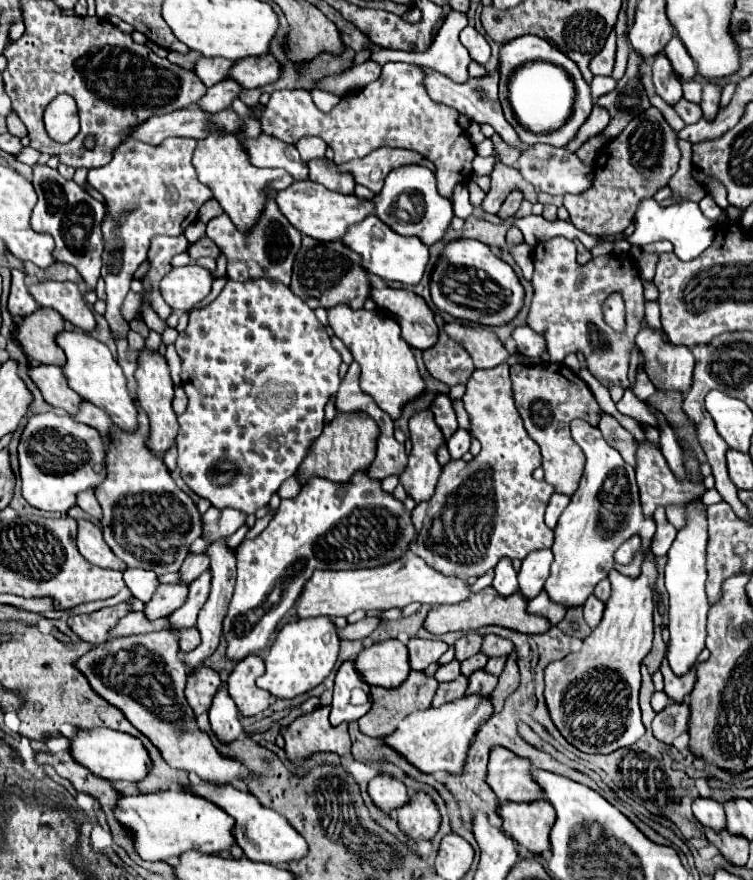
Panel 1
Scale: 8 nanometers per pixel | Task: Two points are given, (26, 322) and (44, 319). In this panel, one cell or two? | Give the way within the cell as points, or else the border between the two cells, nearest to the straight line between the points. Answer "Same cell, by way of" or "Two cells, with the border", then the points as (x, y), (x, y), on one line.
Same cell, by way of (35, 320)

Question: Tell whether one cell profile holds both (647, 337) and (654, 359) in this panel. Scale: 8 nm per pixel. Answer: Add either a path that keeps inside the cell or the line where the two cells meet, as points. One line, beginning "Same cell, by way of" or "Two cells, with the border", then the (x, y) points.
Same cell, by way of (652, 348)

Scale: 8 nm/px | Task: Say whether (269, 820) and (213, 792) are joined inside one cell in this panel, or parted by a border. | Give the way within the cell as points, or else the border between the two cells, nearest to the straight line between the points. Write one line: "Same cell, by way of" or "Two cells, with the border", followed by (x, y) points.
Same cell, by way of (261, 816)

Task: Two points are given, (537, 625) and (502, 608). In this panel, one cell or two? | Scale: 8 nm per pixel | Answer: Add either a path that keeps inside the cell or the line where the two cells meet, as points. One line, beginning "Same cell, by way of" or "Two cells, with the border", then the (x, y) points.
Same cell, by way of (519, 616)

